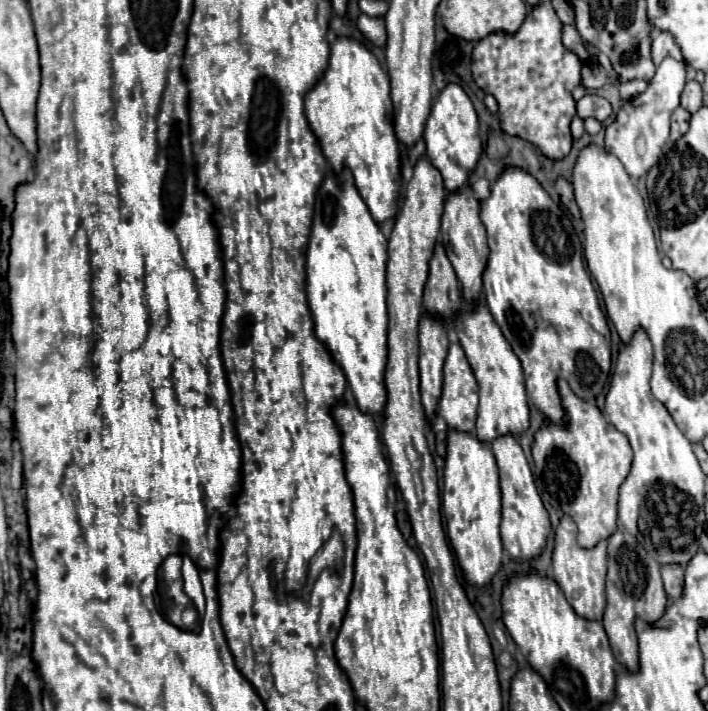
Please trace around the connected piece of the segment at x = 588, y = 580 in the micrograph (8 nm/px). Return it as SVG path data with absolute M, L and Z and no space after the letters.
M563 515L555 531L553 551L553 575L575 613L589 621L601 621L605 613L605 575L607 575L607 541L601 541L593 549L583 549L577 543L577 525Z

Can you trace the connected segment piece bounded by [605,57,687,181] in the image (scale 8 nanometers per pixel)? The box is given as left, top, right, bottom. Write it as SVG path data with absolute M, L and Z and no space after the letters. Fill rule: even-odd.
M671 57L663 59L647 85L647 91L625 101L617 111L613 123L605 127L605 151L621 159L633 181L643 177L657 163L661 149L669 137L669 119L671 113L679 107L679 95L685 87L685 81L685 63Z

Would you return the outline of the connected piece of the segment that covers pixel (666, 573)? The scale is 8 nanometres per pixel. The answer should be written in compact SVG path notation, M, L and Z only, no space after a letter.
M661 567L661 575L663 575L663 583L665 583L665 591L669 599L677 601L683 593L683 569L681 567Z

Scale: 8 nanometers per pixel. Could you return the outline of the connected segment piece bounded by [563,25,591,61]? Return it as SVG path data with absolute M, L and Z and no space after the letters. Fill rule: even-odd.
M571 25L563 27L563 43L565 43L565 47L567 47L567 49L575 51L575 53L577 53L577 55L579 55L583 61L591 59L589 51L585 49L585 45L583 45L583 39L581 39L581 35L577 33L577 29L575 29L575 27L571 27Z

